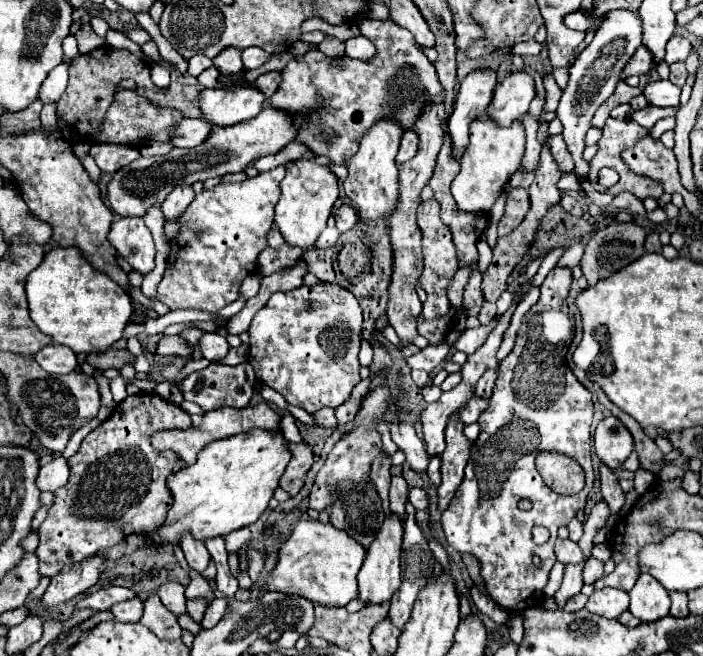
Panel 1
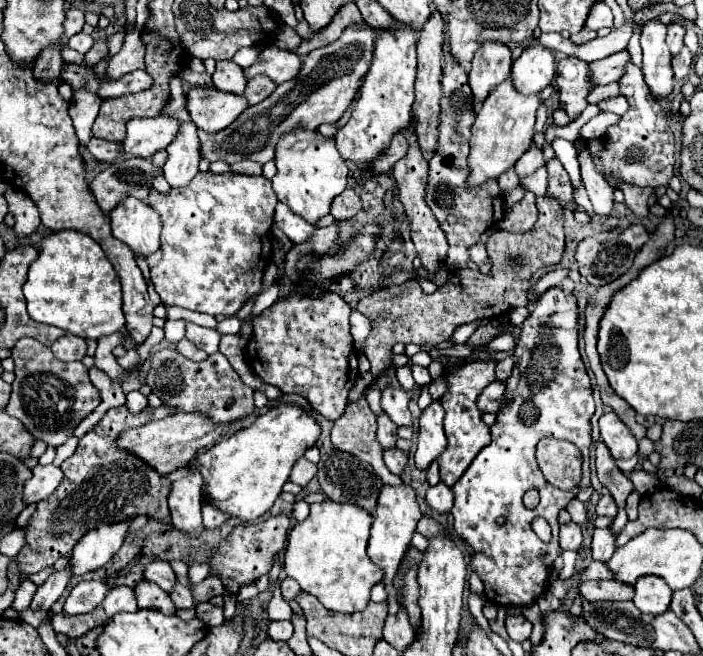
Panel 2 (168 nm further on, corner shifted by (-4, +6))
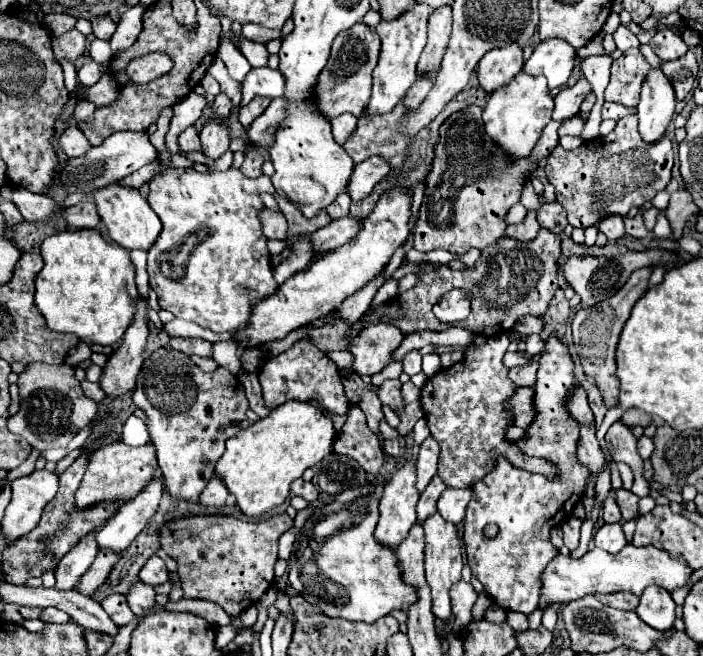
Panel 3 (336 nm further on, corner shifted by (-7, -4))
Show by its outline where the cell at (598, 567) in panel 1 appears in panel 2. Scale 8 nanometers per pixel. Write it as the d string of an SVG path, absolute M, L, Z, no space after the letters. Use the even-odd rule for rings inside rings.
M596 528L594 536L592 536L592 560L604 564L612 558L614 550L616 550L616 544L614 544L614 536L610 534L610 530Z

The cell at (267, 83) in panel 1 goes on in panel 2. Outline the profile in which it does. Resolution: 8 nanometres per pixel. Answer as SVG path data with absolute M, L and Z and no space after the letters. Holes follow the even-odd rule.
M260 74L260 76L248 80L244 98L248 98L248 104L258 104L264 98L268 98L274 92L274 88L276 88L276 84L270 78L264 78L264 74Z

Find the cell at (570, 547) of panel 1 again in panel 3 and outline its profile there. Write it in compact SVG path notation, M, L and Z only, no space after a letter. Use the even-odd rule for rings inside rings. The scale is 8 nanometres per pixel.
M569 516L569 518L561 524L561 528L563 528L563 542L565 542L565 546L567 546L569 550L575 550L575 548L579 546L579 528L581 528L581 520Z

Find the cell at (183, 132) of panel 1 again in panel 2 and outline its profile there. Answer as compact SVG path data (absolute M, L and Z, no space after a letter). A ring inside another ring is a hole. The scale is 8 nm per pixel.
M166 114L156 118L132 118L126 126L128 134L124 138L124 150L132 156L150 158L158 150L166 150L172 144L180 126L180 120Z

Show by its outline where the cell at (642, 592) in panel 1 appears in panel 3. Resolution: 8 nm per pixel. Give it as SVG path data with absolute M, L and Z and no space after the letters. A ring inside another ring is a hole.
M647 588L641 594L641 602L635 608L637 616L655 630L665 632L675 622L675 602L671 594L663 588Z

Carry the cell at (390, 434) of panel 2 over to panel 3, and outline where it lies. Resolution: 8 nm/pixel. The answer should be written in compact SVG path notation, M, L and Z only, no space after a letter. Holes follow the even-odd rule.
M363 390L361 398L359 398L359 408L365 412L367 416L367 424L369 428L379 434L379 420L383 420L383 412L381 412L381 402L377 398L377 394L373 390Z

